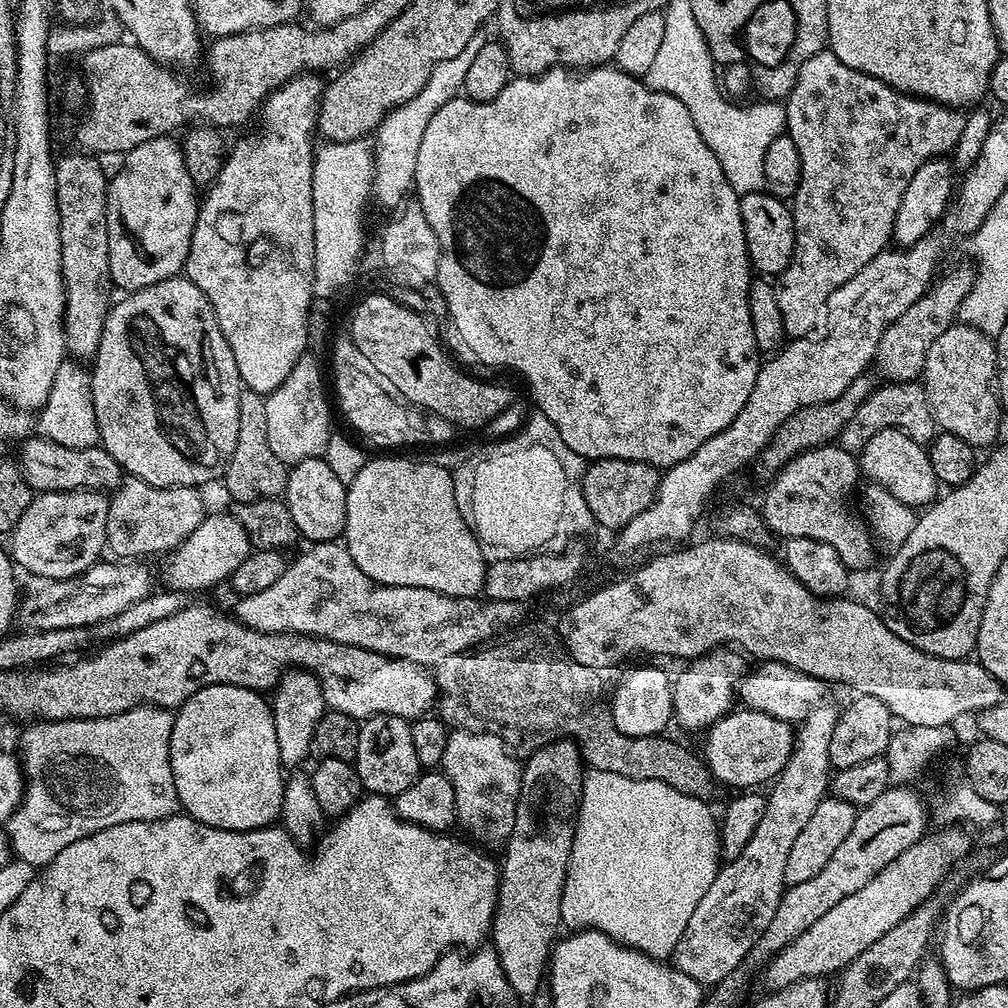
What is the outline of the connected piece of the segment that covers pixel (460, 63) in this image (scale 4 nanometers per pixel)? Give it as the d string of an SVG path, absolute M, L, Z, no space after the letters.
M479 31L466 42L466 47L461 53L452 58L446 58L431 71L426 80L425 86L415 95L408 99L402 106L396 107L393 111L384 116L383 122L374 133L373 145L373 199L379 204L392 208L399 204L406 190L411 189L415 183L419 147L422 144L422 137L429 125L430 118L446 102L455 99L463 89L466 71L474 62L475 55L482 50L482 46L488 43L488 36L485 31Z

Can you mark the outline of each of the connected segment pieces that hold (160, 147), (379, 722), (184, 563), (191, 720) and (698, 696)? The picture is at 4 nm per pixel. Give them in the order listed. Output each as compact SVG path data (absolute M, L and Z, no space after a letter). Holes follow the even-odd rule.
M171 135L150 138L150 142L142 142L134 146L123 157L124 165L108 182L108 209L106 210L106 230L108 231L108 253L110 254L110 270L112 284L124 288L125 293L137 292L151 284L184 272L184 264L190 254L190 242L196 225L198 211L198 189L190 182L190 173L186 170L184 149L179 139ZM124 232L136 239L140 248L124 248Z
M394 714L370 716L361 723L354 767L365 793L395 798L402 794L402 790L410 790L412 783L420 777L422 769L414 750L414 741L410 739L411 729L409 721Z
M207 515L190 534L190 538L183 541L165 559L164 578L169 583L171 591L194 592L194 590L213 589L227 581L234 570L246 560L252 551L250 540L243 526L233 515Z
M211 684L198 694L194 694L186 703L180 705L172 721L172 733L170 734L170 770L174 774L174 786L180 799L180 808L193 820L209 824L222 830L231 832L252 832L256 828L267 828L275 825L281 819L280 811L283 804L283 790L286 779L286 769L280 763L278 754L278 734L274 730L274 718L272 717L272 705L261 693L254 692L250 688L239 688L229 684Z
M724 646L717 647L709 653L693 659L687 665L688 672L682 673L674 680L672 715L675 723L677 725L680 723L684 728L707 730L716 721L733 711L735 704L732 703L737 703L740 681L746 675L743 659L745 660L745 657L739 651L729 650Z

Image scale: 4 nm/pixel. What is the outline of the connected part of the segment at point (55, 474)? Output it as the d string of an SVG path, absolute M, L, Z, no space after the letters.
M32 434L19 445L19 448L20 472L31 486L33 493L76 492L79 488L87 488L108 494L119 488L122 483L120 464L103 446L94 448L58 446L39 434Z

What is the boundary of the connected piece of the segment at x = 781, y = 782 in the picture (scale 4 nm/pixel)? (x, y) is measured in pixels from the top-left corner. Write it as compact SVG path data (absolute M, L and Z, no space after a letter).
M822 702L795 729L788 765L771 781L772 797L764 801L762 822L737 860L729 860L717 872L710 890L694 906L690 922L672 952L671 963L701 986L715 986L743 964L760 935L770 926L774 910L784 897L786 858L806 821L826 798L830 788L830 734L840 720L841 709Z

